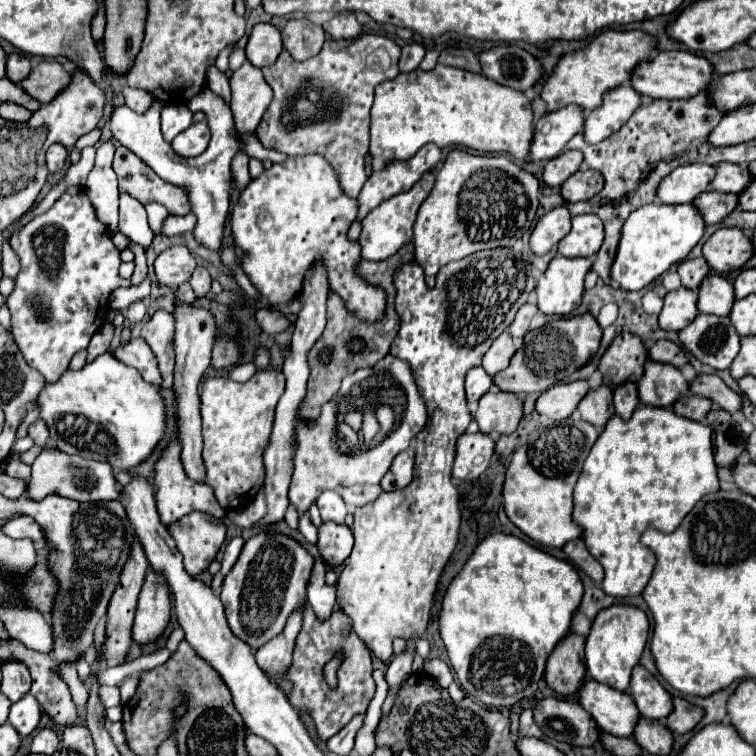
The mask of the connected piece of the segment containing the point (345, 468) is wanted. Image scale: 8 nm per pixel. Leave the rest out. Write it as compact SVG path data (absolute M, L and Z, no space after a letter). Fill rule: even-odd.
M388 354L382 360L378 360L372 368L362 368L356 370L354 374L350 374L343 379L338 396L334 400L330 400L328 404L322 406L322 414L316 420L300 420L298 428L296 428L296 436L298 436L298 446L296 446L296 458L294 458L294 474L292 474L292 484L290 484L290 492L288 498L290 502L296 506L298 512L306 512L310 508L310 504L324 492L324 490L338 490L342 486L350 486L350 484L380 484L382 476L390 470L392 460L396 458L396 454L400 454L402 450L406 450L410 446L410 442L418 436L418 432L422 432L426 428L428 422L428 408L426 408L426 400L422 398L422 394L418 392L418 384L414 380L414 372L410 368L410 364L406 364L404 360L398 360L396 356ZM376 372L388 372L388 380L396 380L401 385L406 395L406 412L408 420L400 420L400 424L374 448L370 450L360 450L358 454L342 454L340 450L336 450L336 430L338 430L338 404L342 398L350 395L352 388L356 384L360 384L362 380L367 380L376 374Z

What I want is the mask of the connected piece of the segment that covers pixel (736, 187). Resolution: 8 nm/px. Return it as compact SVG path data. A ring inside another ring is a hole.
M720 162L718 164L718 172L716 178L712 180L710 188L718 190L718 192L734 192L740 194L746 190L746 186L752 182L752 174L748 168L742 168L738 164L730 164L730 162Z

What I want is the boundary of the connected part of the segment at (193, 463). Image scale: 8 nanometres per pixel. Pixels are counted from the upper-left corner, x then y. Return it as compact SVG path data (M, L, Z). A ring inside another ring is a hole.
M174 298L174 318L176 318L176 370L174 370L174 392L178 402L178 438L182 442L182 464L186 476L190 480L202 482L204 480L204 464L202 464L202 418L200 418L200 396L198 396L198 382L204 370L210 366L212 344L216 336L216 318L206 308L196 308L190 302L182 302Z

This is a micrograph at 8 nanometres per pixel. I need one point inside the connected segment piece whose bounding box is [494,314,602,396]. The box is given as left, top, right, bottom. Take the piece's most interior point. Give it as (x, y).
(549, 355)

